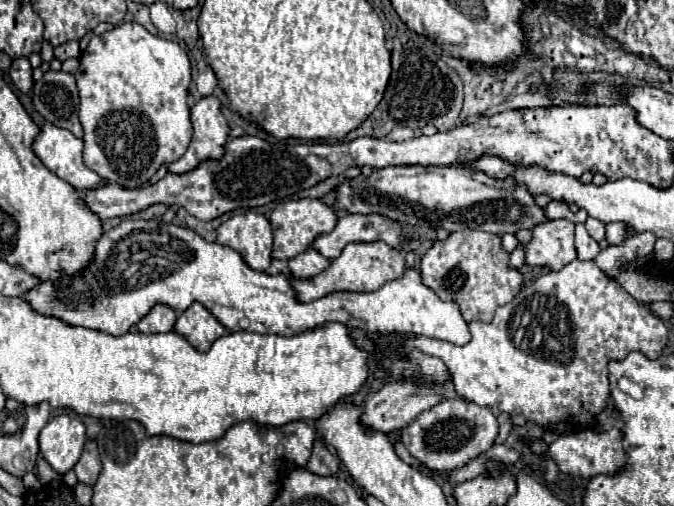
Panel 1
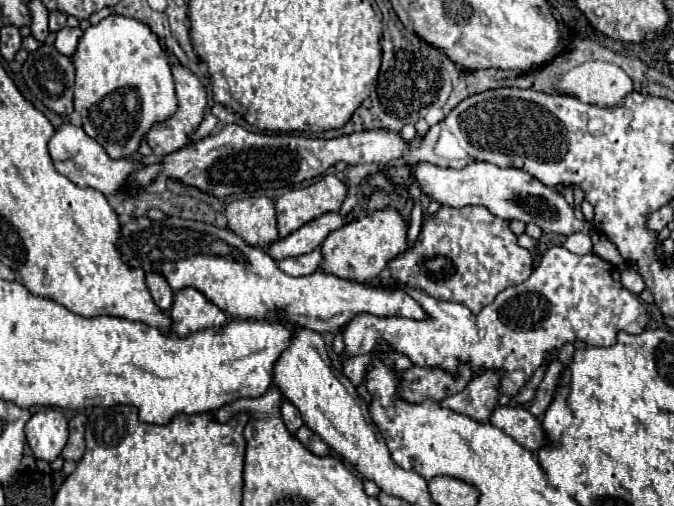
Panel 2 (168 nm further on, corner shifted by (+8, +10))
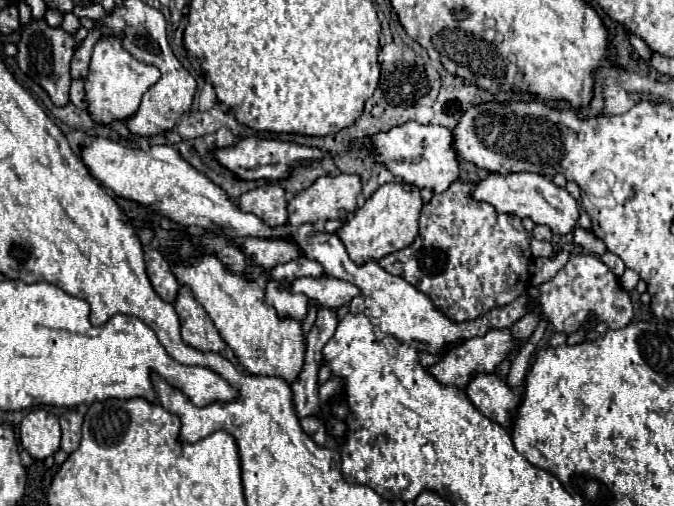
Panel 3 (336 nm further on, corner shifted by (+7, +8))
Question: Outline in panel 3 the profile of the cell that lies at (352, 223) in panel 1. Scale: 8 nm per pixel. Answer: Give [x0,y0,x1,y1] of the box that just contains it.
[240,238,298,270]

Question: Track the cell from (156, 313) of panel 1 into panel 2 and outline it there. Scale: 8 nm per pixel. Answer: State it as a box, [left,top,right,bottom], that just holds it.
[145,274,173,312]

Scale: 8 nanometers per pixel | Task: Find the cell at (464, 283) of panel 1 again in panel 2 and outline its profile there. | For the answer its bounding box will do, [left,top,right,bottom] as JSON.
[387,206,533,314]

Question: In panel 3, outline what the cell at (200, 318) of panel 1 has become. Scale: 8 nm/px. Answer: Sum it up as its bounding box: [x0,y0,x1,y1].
[174,286,226,352]

